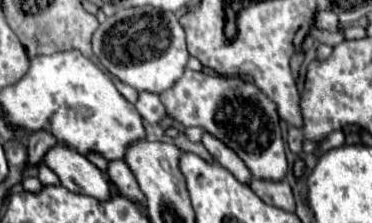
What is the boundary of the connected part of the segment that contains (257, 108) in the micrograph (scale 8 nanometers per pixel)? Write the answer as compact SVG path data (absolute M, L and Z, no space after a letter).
M185 68L181 80L177 80L173 88L161 92L161 102L165 106L167 116L177 120L181 126L199 126L205 132L213 134L217 140L225 142L225 146L229 146L245 162L245 166L251 170L255 178L285 178L287 158L277 106L273 106L273 100L261 90L257 90L253 82L247 82L239 76L229 78Z

